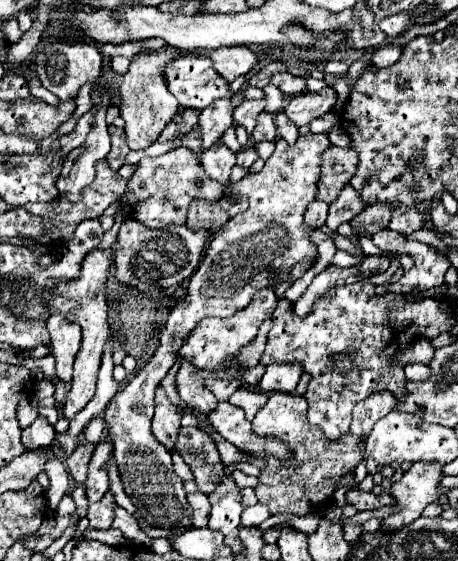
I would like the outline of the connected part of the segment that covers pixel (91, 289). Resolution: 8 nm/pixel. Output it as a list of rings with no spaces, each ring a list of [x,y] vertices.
[[[92,248],[92,252],[86,254],[82,262],[82,272],[76,280],[64,282],[56,288],[56,296],[52,296],[52,312],[60,312],[68,322],[76,322],[82,326],[82,346],[76,354],[74,362],[74,378],[70,392],[66,394],[64,402],[64,414],[70,420],[78,410],[82,410],[88,400],[94,396],[96,390],[96,378],[102,362],[102,352],[106,348],[106,342],[110,338],[110,324],[108,324],[108,294],[106,294],[106,280],[112,270],[112,250],[100,250]]]

